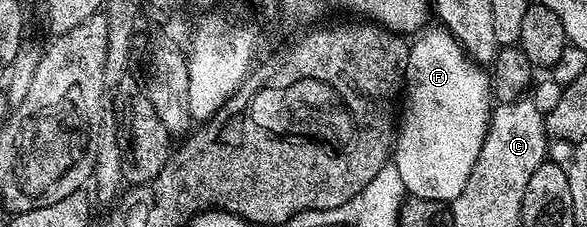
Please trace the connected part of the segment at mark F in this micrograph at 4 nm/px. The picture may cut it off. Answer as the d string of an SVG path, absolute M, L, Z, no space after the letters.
M444 27L424 30L411 43L409 64L406 66L405 100L399 132L393 151L393 163L401 175L404 190L410 196L424 197L450 203L461 195L472 173L473 165L480 157L484 139L488 133L493 110L493 83L490 74L476 63Z

